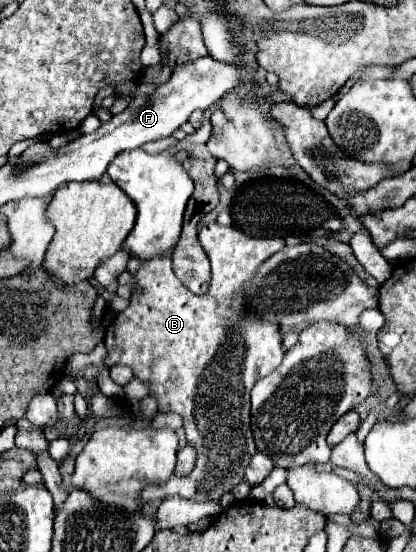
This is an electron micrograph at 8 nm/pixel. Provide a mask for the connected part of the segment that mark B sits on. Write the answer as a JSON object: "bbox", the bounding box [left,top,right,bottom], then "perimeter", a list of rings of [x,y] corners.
{"bbox":[104,221,286,503],"perimeter":[[[216,221],[202,225],[198,239],[212,263],[212,285],[208,293],[194,295],[182,285],[182,281],[174,275],[170,251],[154,255],[152,259],[142,261],[140,269],[132,275],[134,287],[130,305],[106,327],[104,345],[108,353],[104,367],[110,369],[118,363],[132,367],[136,377],[150,385],[150,393],[158,399],[158,411],[174,411],[182,415],[186,439],[198,451],[198,461],[190,475],[172,475],[164,485],[146,485],[138,495],[142,503],[166,499],[170,495],[186,497],[192,501],[220,501],[226,491],[232,491],[232,487],[244,479],[246,461],[250,459],[250,453],[256,451],[250,431],[250,389],[260,377],[272,373],[284,357],[278,325],[246,311],[242,301],[244,285],[254,279],[258,267],[268,257],[286,247],[284,239],[250,237],[234,225],[220,225]]]}

